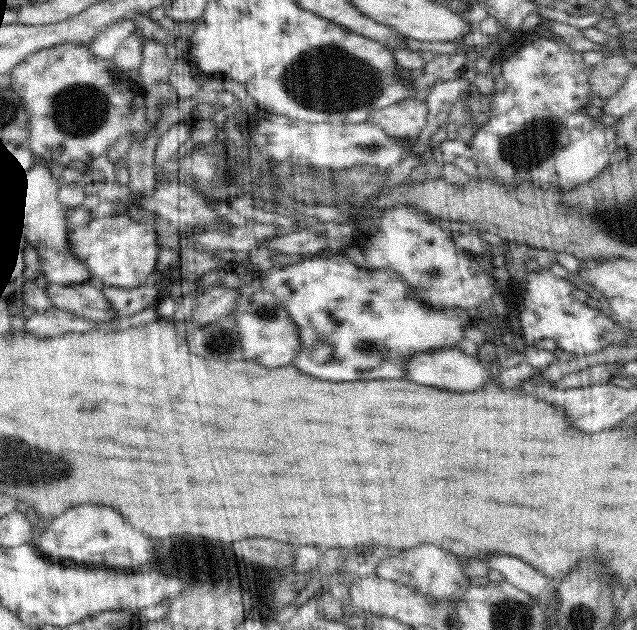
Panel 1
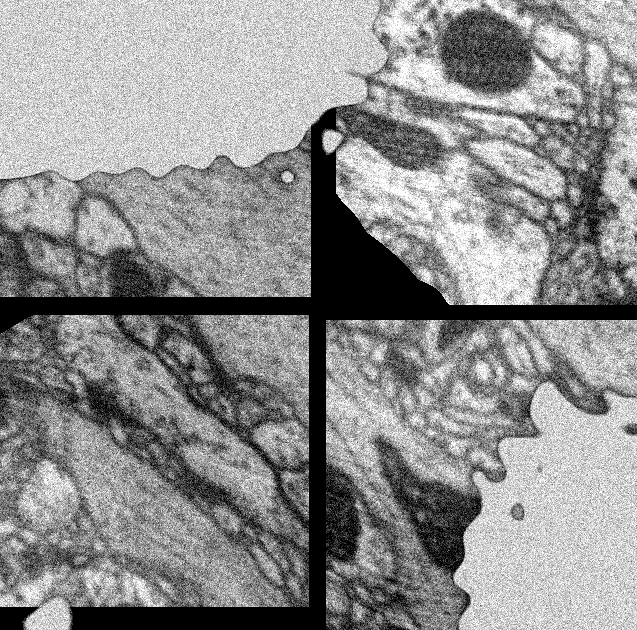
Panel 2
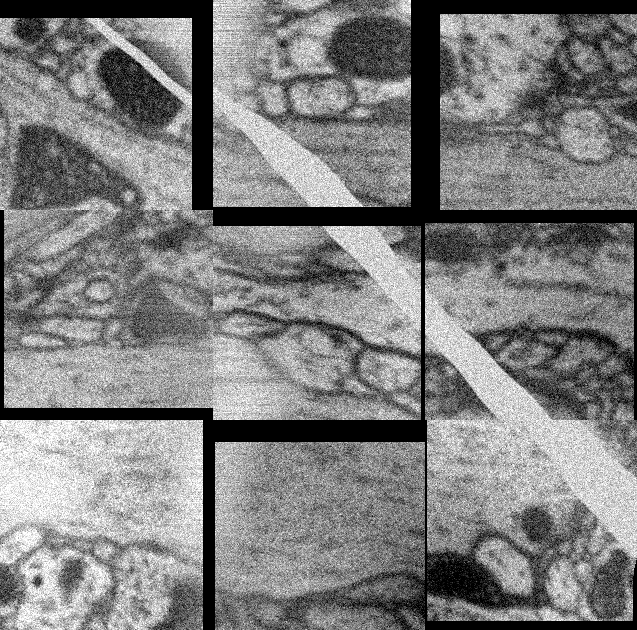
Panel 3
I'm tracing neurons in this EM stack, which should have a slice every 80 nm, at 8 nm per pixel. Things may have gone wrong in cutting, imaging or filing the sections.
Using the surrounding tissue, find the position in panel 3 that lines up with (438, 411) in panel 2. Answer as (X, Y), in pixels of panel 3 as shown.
(124, 235)

